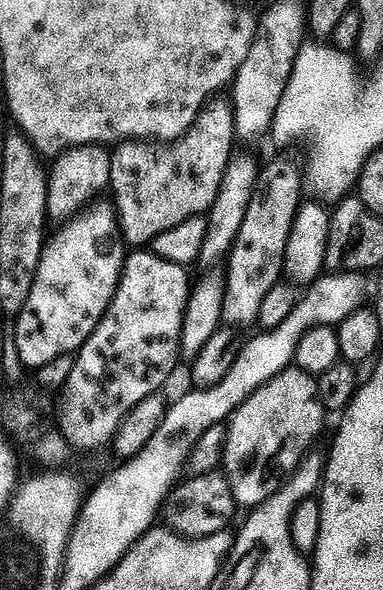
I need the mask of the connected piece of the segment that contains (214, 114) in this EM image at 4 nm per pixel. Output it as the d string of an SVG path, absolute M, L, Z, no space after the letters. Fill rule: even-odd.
M230 105L221 108L204 109L197 121L183 136L183 164L171 170L163 186L167 186L165 198L155 198L155 210L145 210L141 204L131 202L127 212L117 212L121 237L128 247L147 248L154 243L161 232L169 232L169 228L177 228L177 224L185 224L185 220L198 218L210 211L217 200L221 182L225 176L225 168L231 155L236 153L237 135L235 132L235 112Z

